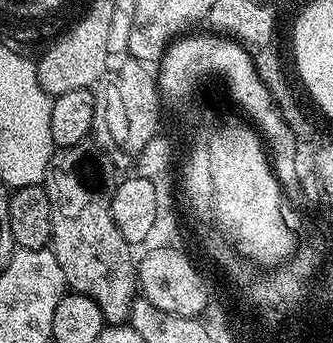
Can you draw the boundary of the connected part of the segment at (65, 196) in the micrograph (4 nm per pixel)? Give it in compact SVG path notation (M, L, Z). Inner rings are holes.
M83 145L66 148L52 156L45 180L47 196L53 209L53 233L49 247L55 252L57 261L65 273L68 288L74 294L97 301L104 324L123 325L130 320L131 310L137 298L137 263L134 258L131 260L132 244L127 243L125 237L121 237L121 229L117 229L113 221L111 163L107 159L93 159L85 148Z

